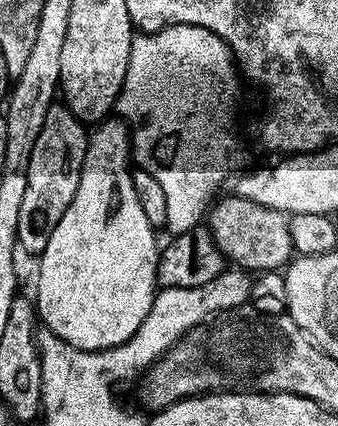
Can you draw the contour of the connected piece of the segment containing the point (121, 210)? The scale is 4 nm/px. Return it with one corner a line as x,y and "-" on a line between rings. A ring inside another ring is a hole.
106,118
100,121
92,129
89,138
87,154
83,158
83,170
79,178
79,190
75,190
75,198
71,198
71,206
67,206
67,214
63,214
63,218
59,218
59,226
55,226
55,231
51,233
51,242
47,242
47,246
39,254
41,269
37,272
35,303
40,323
59,338
71,342
71,346
82,348
88,352
101,352
104,348
114,348
127,342
127,338
131,338
131,334
135,334
135,330
139,330
139,326
143,326
143,318
147,318
147,310
151,310
153,297
159,291
157,282
158,233
151,226
151,222
147,222
147,214
143,214
143,206
139,206
139,194
135,194
133,172
131,167
129,168
129,160
131,164
131,133
125,121
120,118

